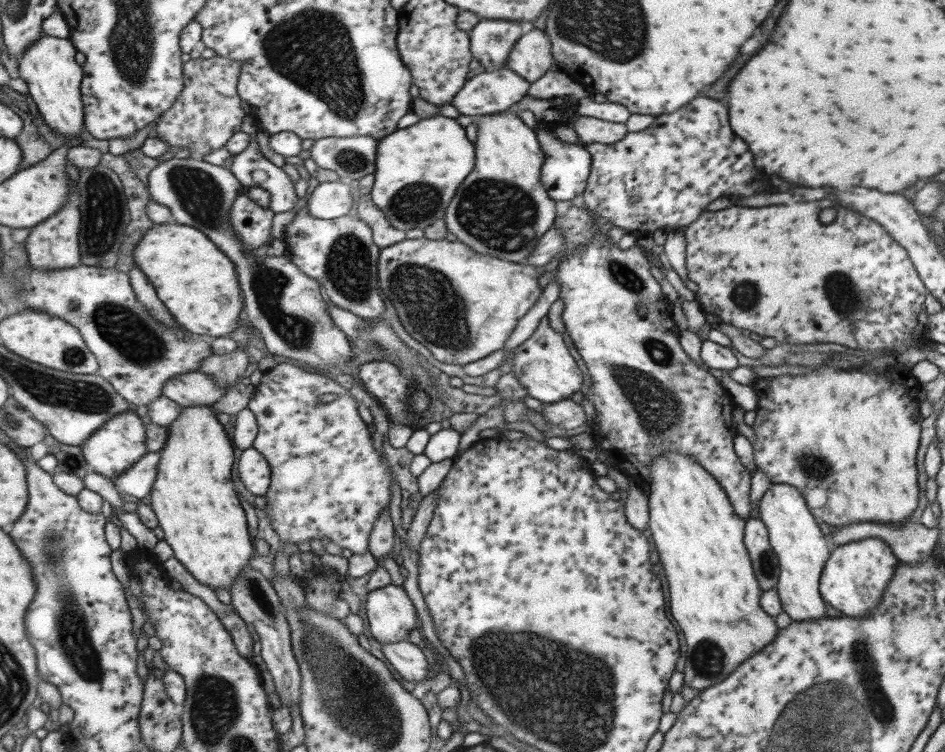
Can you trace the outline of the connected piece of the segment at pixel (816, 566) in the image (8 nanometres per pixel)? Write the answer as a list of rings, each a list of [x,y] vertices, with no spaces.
[[[771,483],[759,502],[759,518],[766,523],[768,541],[778,555],[780,576],[776,590],[780,595],[783,611],[796,622],[826,618],[826,604],[819,591],[822,569],[832,549],[824,527],[815,522],[805,498],[794,486]]]

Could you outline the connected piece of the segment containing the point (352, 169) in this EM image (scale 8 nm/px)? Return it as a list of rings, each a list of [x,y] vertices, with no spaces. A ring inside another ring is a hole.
[[[370,135],[318,138],[310,148],[311,160],[341,177],[359,180],[375,172],[378,142]]]

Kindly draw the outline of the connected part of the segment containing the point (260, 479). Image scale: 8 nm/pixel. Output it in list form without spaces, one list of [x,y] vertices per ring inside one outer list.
[[[250,447],[242,451],[238,466],[238,476],[246,488],[256,497],[264,497],[271,480],[269,462],[254,447]]]

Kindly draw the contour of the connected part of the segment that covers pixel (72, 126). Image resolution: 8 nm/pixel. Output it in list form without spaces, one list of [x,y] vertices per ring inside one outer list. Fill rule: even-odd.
[[[44,35],[38,42],[26,48],[26,52],[18,58],[18,71],[29,90],[38,113],[46,122],[46,126],[62,136],[66,144],[84,132],[84,105],[82,104],[81,82],[84,76],[82,67],[76,62],[76,48],[69,39]]]

